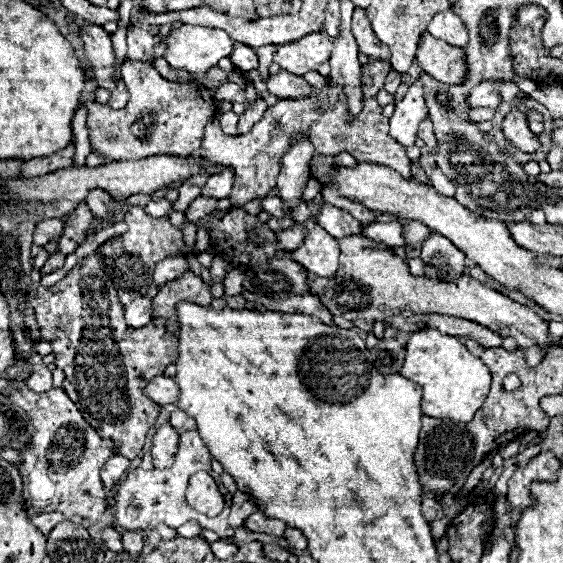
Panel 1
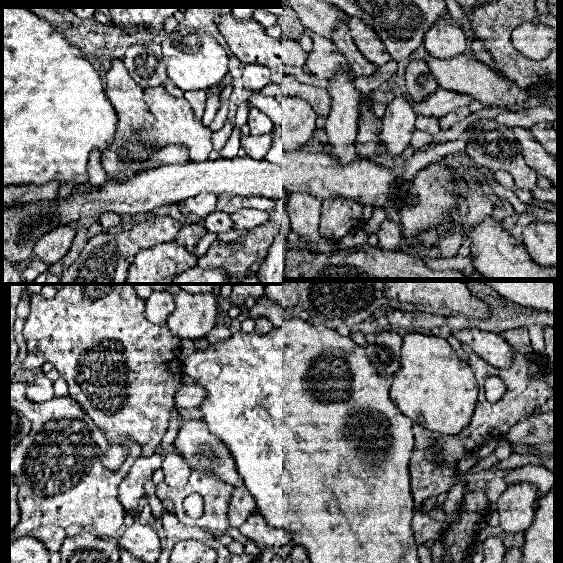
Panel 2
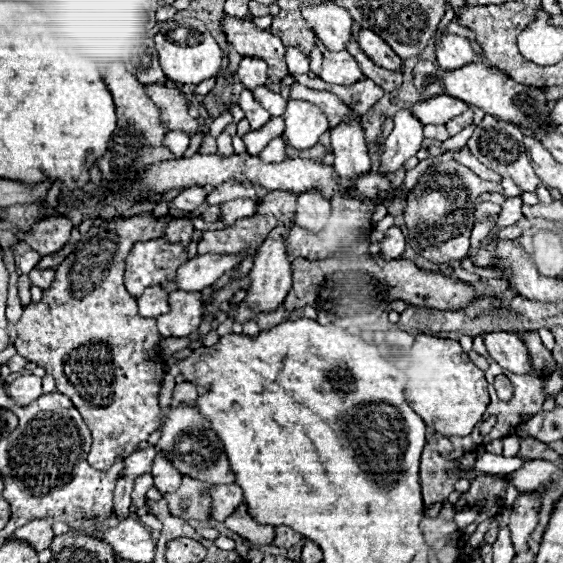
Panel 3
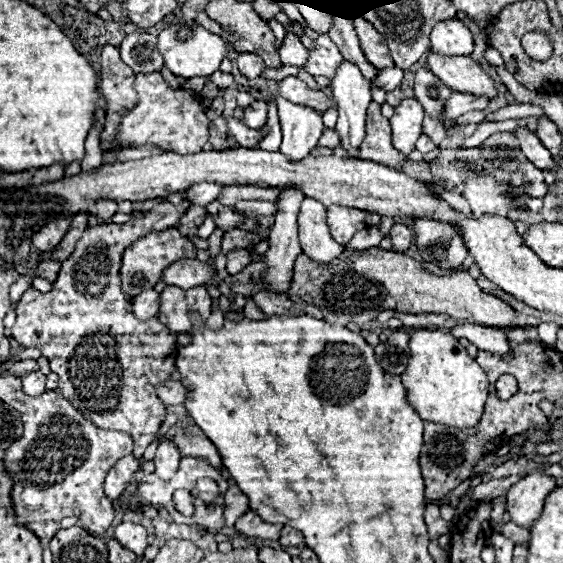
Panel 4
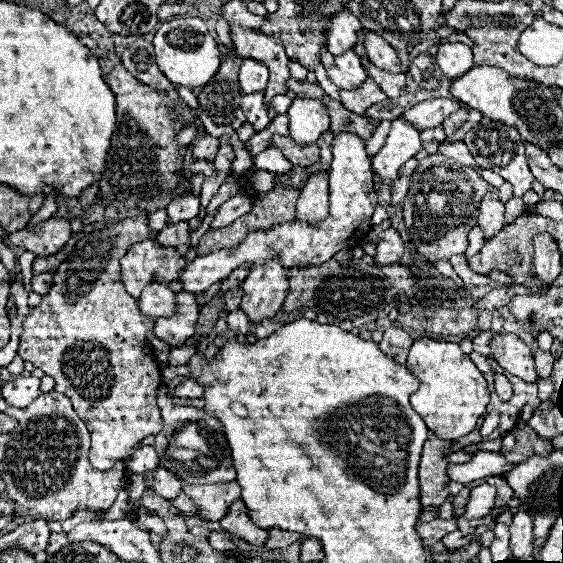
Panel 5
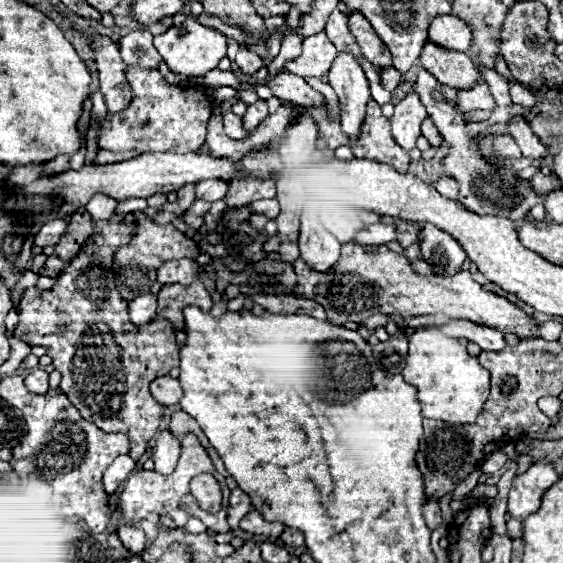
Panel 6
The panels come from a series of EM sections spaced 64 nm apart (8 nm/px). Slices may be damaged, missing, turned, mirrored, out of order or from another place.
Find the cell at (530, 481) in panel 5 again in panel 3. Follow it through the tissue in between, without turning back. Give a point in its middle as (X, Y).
(546, 477)

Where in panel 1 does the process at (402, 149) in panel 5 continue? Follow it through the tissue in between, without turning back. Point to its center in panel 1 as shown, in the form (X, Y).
(404, 124)

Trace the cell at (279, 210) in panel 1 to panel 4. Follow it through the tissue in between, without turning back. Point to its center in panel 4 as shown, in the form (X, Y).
(251, 208)

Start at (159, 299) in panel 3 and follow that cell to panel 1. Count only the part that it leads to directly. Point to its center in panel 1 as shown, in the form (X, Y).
(139, 315)

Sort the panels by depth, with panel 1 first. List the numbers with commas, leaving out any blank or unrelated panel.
1, 6, 4, 2, 3, 5

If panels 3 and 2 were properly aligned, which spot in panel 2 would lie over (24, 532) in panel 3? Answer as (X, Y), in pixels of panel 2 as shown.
(34, 536)

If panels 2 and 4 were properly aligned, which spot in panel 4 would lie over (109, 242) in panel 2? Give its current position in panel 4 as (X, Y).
(105, 233)

